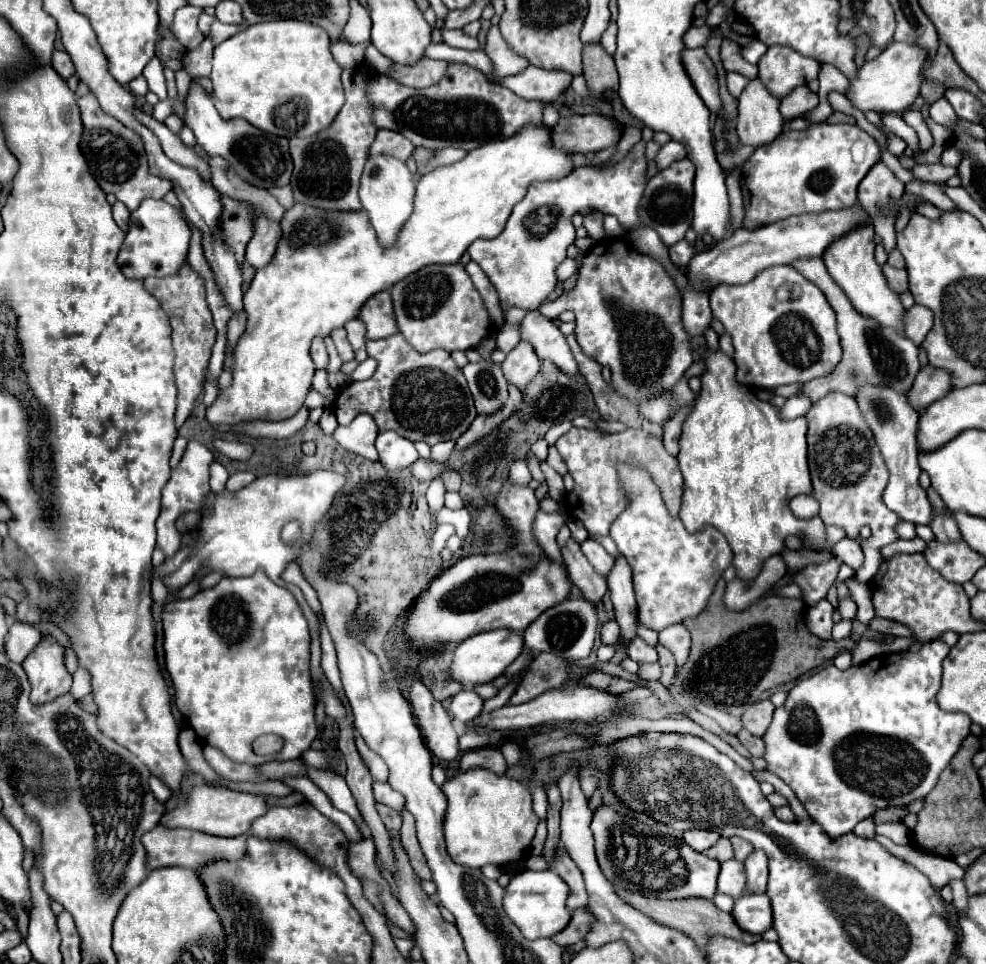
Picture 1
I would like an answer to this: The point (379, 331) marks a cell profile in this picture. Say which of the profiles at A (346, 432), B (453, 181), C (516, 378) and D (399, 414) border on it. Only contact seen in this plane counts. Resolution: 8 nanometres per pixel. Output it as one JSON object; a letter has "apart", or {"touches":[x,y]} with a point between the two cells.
{"A":"apart","B":{"touches":[369,298]},"C":"apart","D":{"touches":[382,338]}}

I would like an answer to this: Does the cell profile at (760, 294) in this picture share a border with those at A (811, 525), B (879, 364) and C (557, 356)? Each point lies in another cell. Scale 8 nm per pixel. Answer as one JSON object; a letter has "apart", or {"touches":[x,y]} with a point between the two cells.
{"A":{"touches":[737,379]},"B":{"touches":[835,318]},"C":"apart"}

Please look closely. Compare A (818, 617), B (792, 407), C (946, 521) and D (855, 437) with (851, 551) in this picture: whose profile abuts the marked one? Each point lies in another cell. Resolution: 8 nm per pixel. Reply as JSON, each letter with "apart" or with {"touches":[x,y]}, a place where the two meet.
{"A":"apart","B":"apart","C":"apart","D":{"touches":[851,538]}}

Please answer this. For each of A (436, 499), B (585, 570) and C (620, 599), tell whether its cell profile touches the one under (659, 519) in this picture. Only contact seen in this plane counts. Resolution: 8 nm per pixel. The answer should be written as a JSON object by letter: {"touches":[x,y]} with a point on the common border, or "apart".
{"A":"apart","B":"apart","C":{"touches":[632,584]}}

